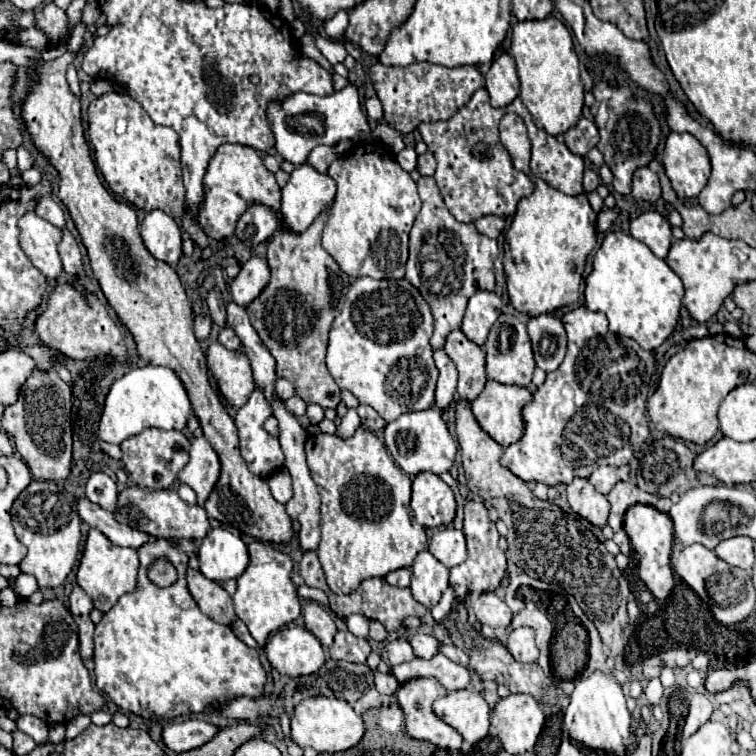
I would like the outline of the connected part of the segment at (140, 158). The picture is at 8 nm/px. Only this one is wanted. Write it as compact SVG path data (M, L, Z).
M106 92L88 106L88 142L98 170L116 196L144 212L160 208L182 226L184 186L178 134L172 128L154 124L132 96Z

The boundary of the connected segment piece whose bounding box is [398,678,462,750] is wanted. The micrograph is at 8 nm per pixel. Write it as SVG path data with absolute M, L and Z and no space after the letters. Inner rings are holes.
M416 678L416 680L408 680L406 684L402 684L402 688L398 690L398 702L400 702L400 708L406 714L406 732L410 736L414 736L418 740L434 742L438 748L444 748L444 750L460 750L462 736L432 712L432 702L440 696L446 696L446 694L448 694L448 690L442 688L438 684L438 680L434 680L434 678L426 678L426 680Z

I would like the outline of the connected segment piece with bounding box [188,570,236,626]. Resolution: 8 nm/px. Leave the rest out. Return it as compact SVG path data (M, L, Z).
M188 570L188 590L192 598L196 600L198 608L208 618L216 620L218 624L226 624L226 626L234 624L236 612L234 612L232 596L222 586L218 586L214 580L208 580L200 572Z

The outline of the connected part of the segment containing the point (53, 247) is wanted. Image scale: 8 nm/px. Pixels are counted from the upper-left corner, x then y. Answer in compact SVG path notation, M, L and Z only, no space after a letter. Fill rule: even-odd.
M26 212L18 220L20 228L20 248L30 258L30 262L52 280L58 280L62 272L60 256L58 256L58 240L62 236L60 228L52 226L44 218L36 216L34 212Z

